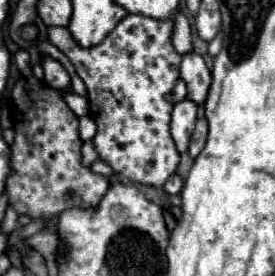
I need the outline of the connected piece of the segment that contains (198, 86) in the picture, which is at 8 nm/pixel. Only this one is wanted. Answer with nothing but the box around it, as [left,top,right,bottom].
[181,53,211,105]

